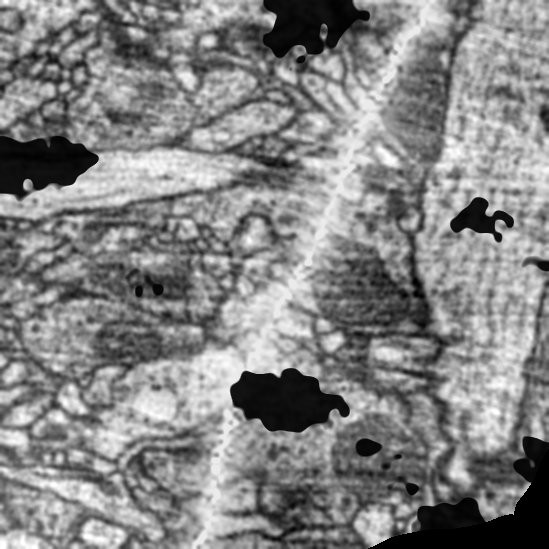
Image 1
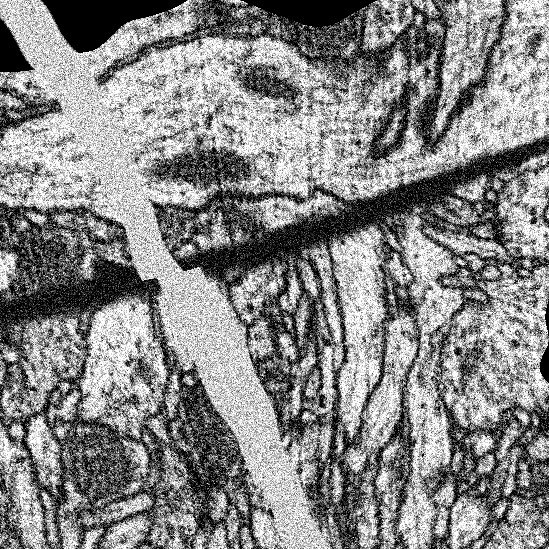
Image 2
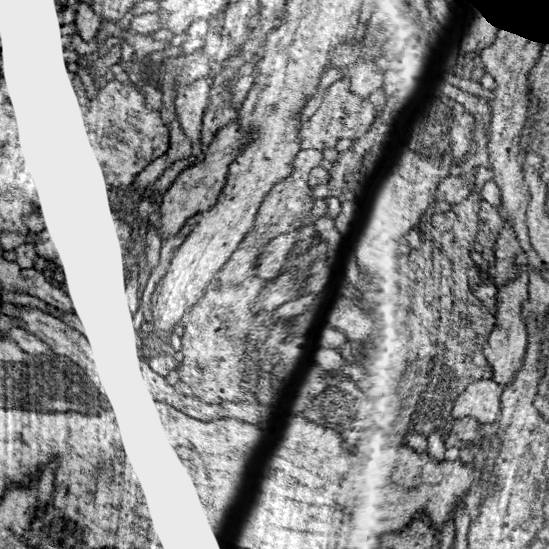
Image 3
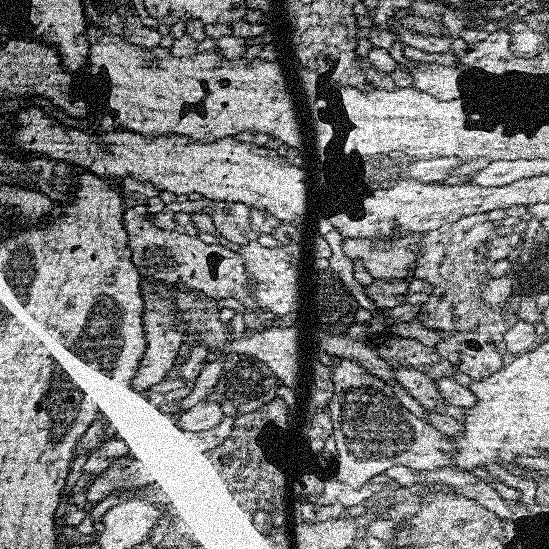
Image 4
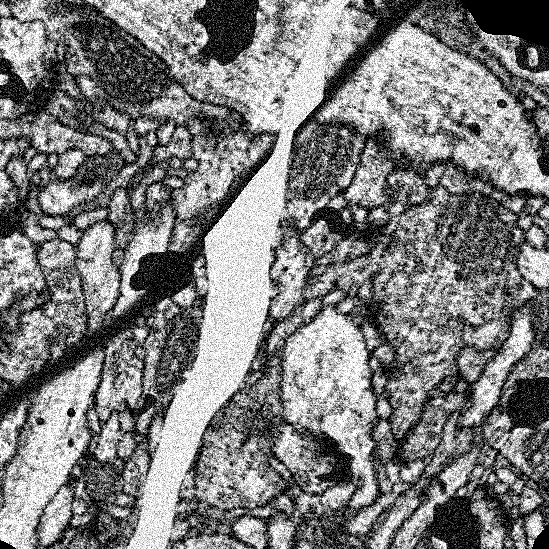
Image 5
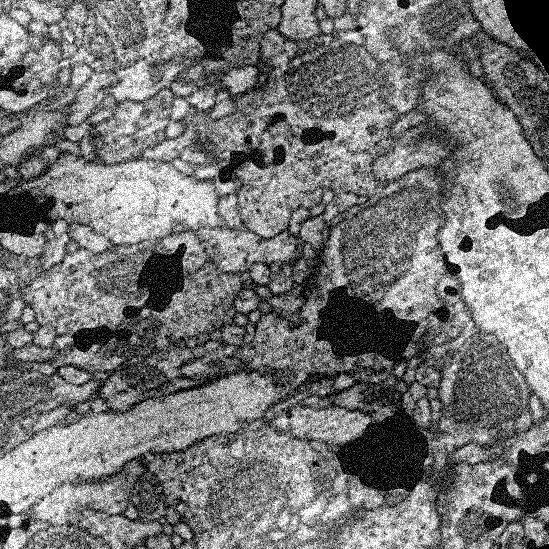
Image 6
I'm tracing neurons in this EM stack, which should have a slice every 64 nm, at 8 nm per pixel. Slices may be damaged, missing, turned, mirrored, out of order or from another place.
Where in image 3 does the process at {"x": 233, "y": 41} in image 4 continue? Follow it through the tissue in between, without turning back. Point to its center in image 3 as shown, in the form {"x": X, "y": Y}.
{"x": 26, "y": 256}

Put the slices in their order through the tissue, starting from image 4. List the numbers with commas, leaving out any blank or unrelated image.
4, 2, 3, 5, 1, 6

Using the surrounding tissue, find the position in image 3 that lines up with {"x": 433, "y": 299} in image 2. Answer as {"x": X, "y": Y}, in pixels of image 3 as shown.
{"x": 139, "y": 214}

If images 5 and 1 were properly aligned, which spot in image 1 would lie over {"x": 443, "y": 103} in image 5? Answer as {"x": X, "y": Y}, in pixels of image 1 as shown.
{"x": 479, "y": 379}

